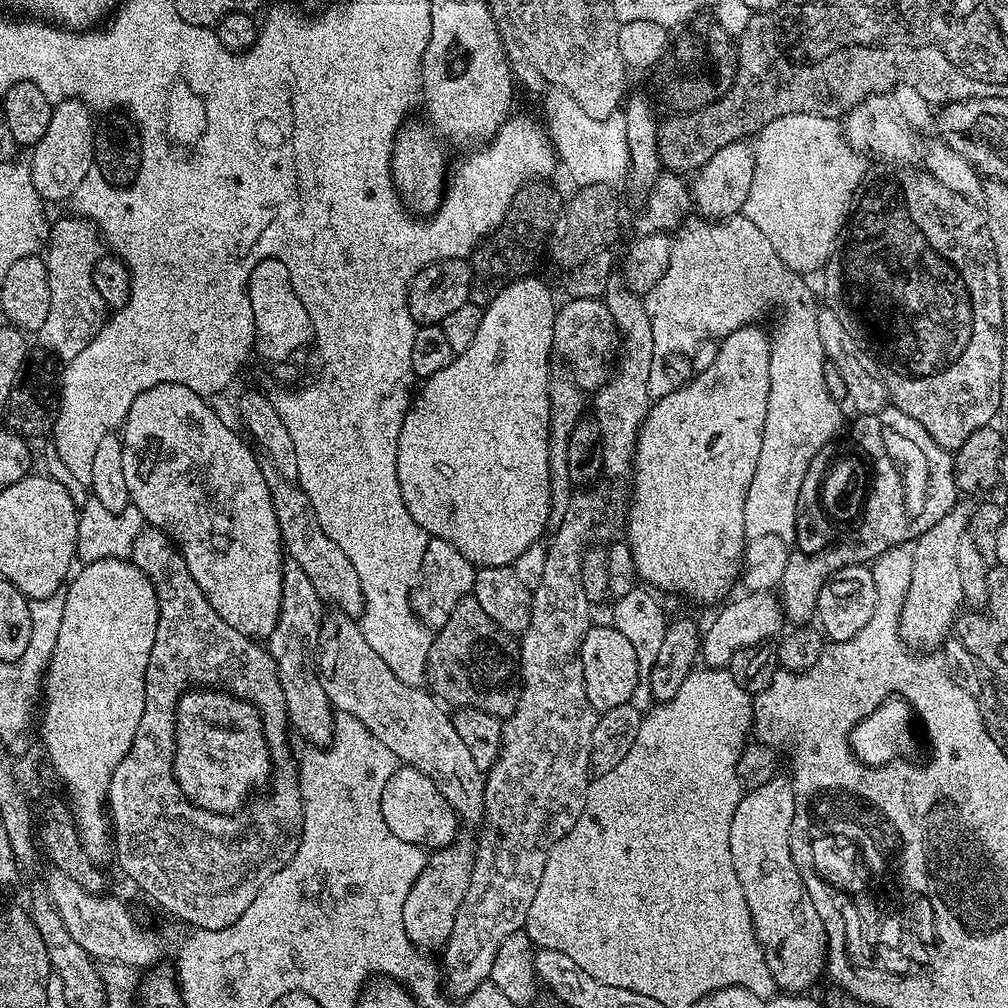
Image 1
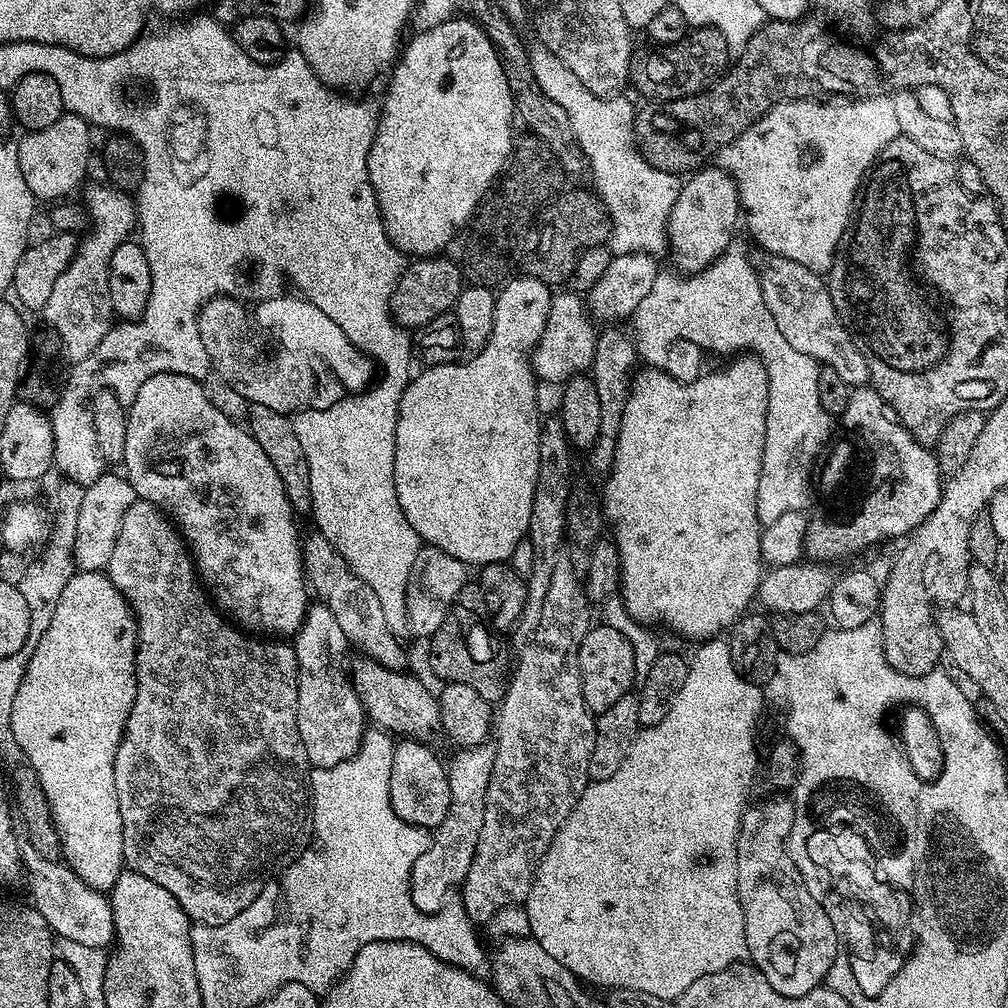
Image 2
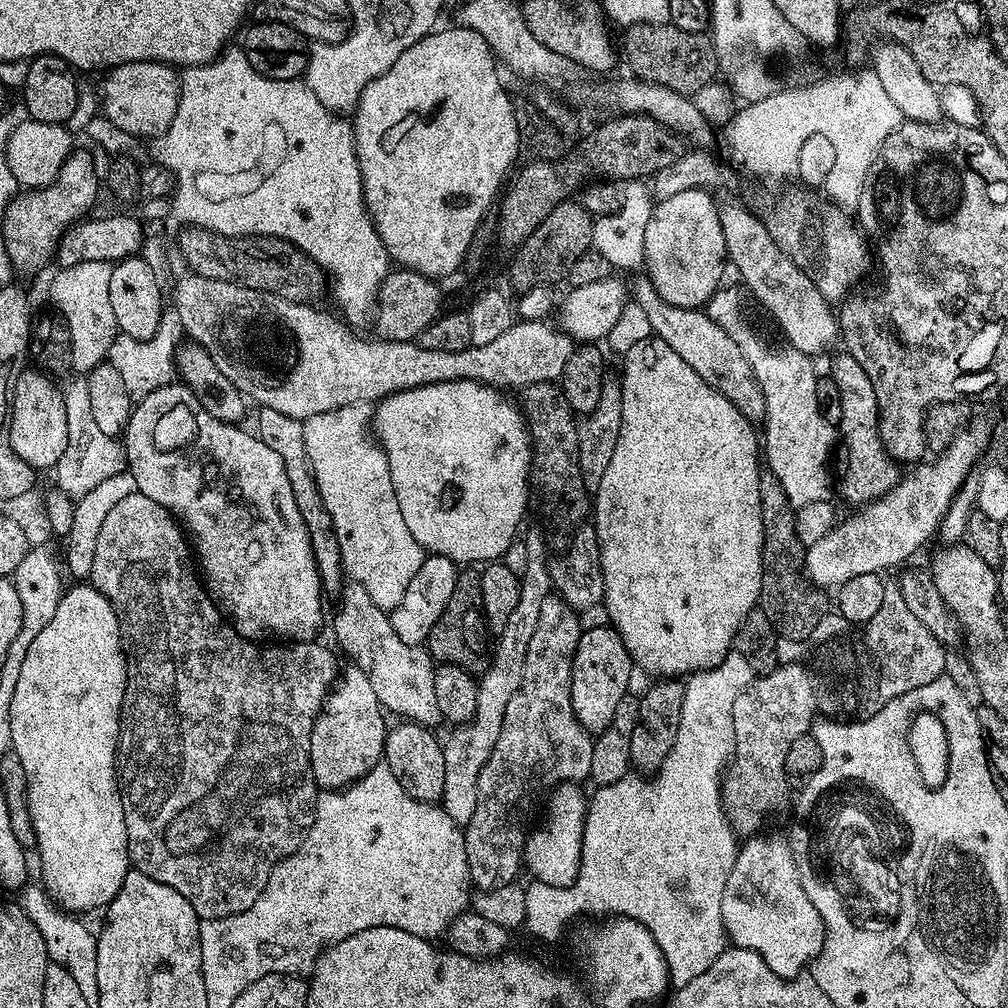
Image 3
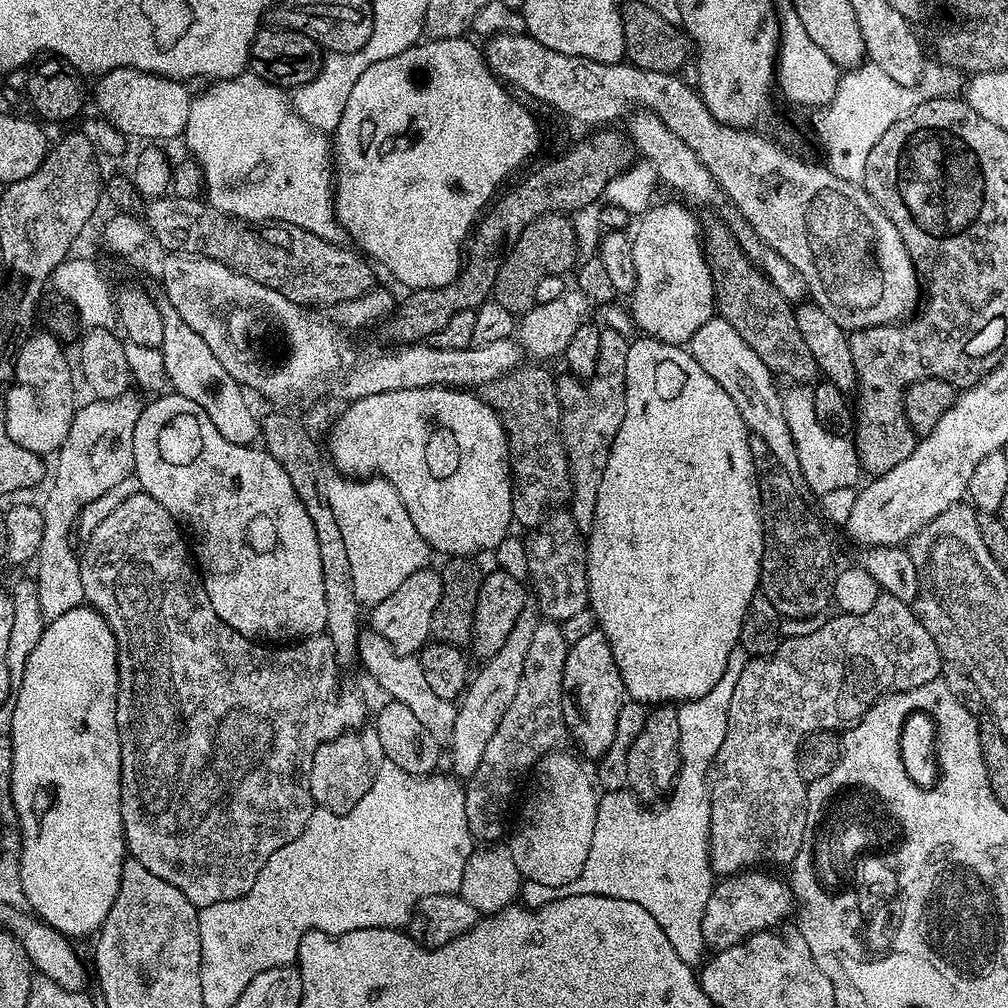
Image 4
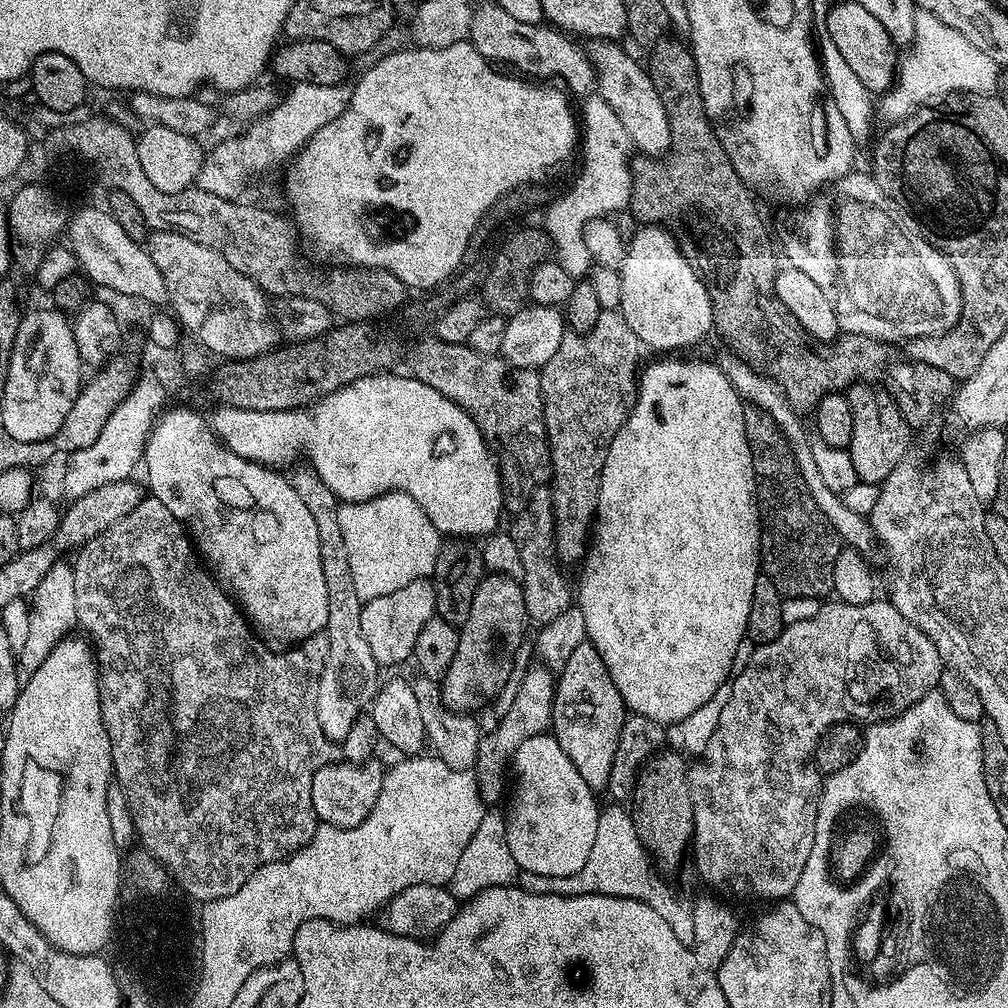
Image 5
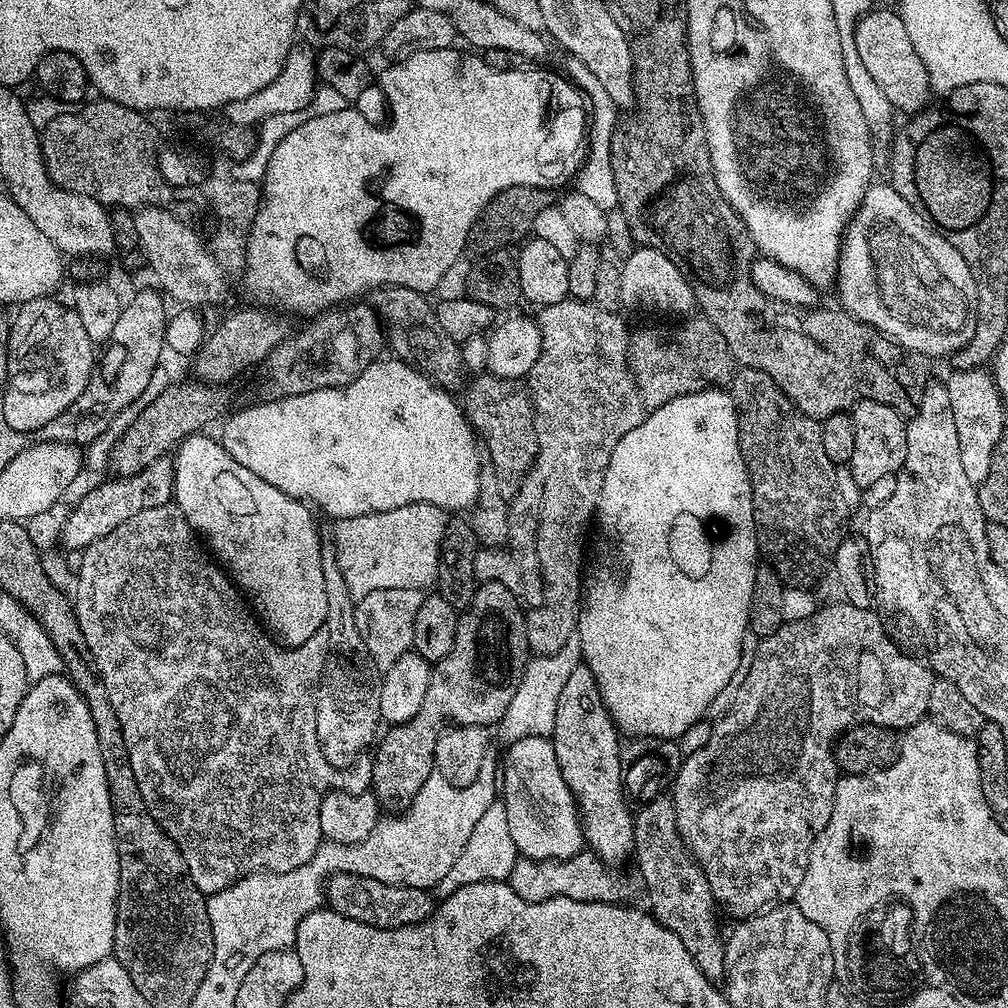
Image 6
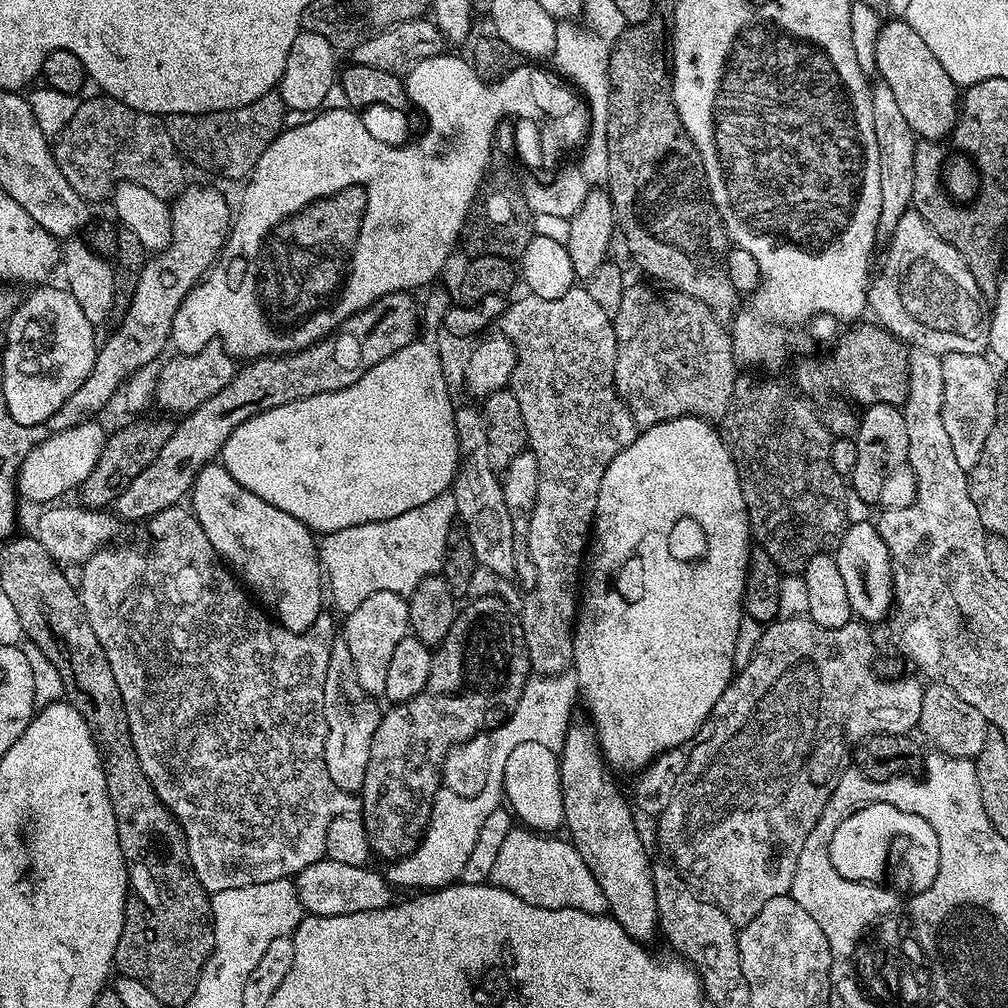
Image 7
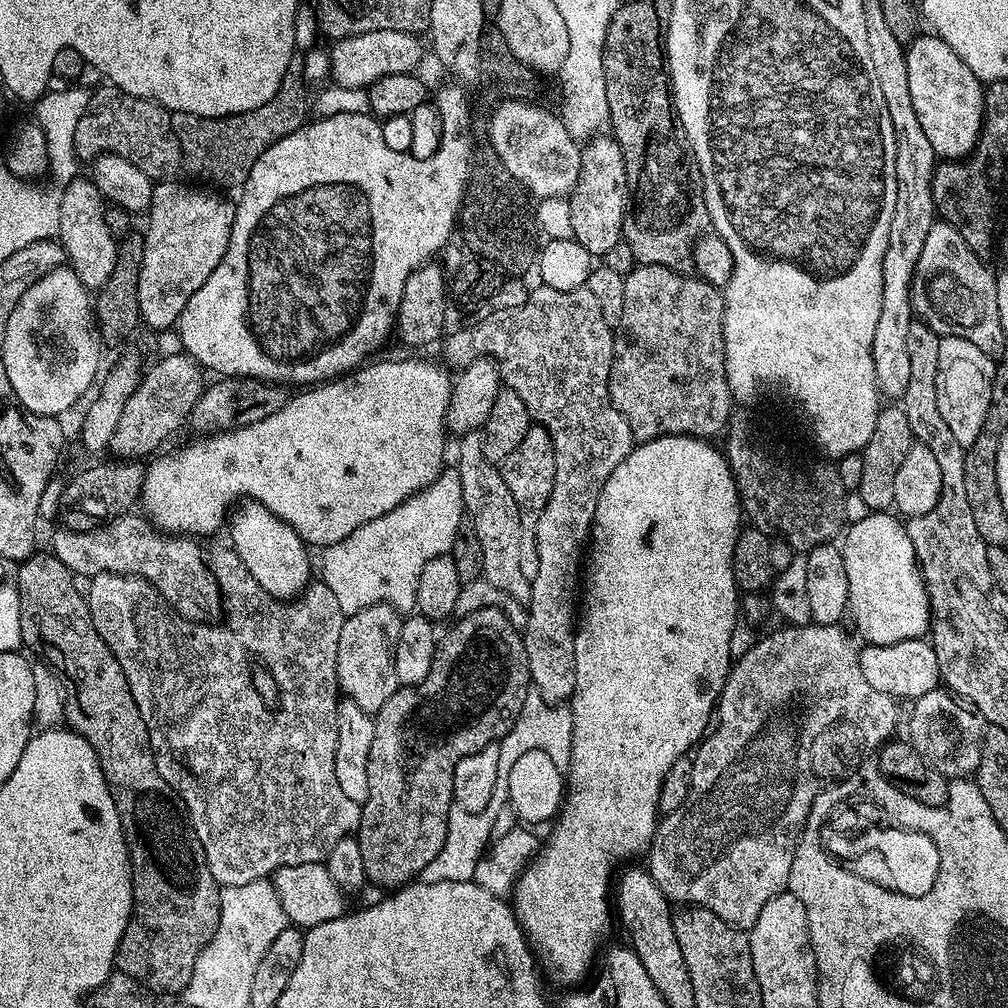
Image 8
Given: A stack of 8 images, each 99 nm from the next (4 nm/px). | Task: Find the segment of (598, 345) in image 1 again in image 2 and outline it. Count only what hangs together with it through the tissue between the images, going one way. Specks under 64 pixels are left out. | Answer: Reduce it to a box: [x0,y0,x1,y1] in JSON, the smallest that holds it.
[530,290,598,385]

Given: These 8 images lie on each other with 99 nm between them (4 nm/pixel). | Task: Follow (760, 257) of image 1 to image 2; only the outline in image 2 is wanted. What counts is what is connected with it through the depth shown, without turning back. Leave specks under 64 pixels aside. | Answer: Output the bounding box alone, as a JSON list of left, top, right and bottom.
[635,242,778,359]

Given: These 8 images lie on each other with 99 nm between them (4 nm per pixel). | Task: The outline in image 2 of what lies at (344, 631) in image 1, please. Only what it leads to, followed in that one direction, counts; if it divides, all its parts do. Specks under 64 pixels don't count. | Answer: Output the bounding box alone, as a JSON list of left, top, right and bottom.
[350,659,440,738]

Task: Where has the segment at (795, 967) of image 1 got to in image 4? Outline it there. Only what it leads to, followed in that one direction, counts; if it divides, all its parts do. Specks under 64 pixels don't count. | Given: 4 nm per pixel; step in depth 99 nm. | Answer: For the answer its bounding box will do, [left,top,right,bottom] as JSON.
[703,871,794,951]

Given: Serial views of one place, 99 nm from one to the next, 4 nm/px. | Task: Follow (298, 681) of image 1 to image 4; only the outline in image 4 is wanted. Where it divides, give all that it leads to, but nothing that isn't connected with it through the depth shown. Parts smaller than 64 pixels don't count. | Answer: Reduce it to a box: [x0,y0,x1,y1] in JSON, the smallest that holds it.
[308,726,384,812]

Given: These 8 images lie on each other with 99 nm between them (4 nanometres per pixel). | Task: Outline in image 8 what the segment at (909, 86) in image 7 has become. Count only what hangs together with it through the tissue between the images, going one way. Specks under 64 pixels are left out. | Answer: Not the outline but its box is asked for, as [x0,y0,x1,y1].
[904,34,985,161]

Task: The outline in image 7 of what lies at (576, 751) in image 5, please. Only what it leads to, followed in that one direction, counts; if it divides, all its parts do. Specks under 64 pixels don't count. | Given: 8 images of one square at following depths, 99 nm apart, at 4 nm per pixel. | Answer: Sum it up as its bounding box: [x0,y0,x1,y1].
[558,722,660,942]

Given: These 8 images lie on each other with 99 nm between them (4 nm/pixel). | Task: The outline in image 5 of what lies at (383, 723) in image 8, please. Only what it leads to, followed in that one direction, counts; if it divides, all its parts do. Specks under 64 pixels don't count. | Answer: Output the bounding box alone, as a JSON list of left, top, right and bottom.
[442,574,530,714]

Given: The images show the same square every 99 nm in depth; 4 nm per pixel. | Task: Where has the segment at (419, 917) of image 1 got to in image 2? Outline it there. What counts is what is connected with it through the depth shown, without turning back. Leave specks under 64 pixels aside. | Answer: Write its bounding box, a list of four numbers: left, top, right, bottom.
[408,742,496,914]

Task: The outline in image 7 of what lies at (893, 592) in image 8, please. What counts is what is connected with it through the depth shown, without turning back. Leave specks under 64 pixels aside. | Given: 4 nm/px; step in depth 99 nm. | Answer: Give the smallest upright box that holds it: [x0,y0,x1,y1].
[838,523,894,621]

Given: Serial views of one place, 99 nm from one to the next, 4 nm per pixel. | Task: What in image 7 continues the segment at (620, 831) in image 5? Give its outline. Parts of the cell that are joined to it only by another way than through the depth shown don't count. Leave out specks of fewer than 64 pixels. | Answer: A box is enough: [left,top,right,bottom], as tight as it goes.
[491,826,606,916]

